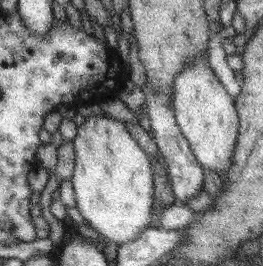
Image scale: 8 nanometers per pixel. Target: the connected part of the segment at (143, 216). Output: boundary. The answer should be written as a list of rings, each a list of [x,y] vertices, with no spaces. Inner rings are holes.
[[[106,113],[88,116],[86,122],[78,127],[75,148],[75,170],[71,176],[75,190],[75,207],[88,222],[87,226],[99,232],[107,242],[118,246],[136,240],[146,228],[151,226],[154,200],[154,176],[149,154],[128,132],[122,120],[109,117]]]

